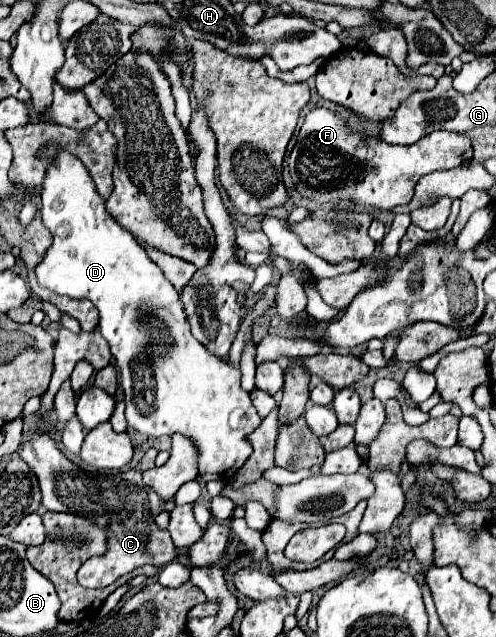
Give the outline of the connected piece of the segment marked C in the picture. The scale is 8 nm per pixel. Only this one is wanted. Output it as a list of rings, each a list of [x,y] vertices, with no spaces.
[[[33,434],[21,448],[21,458],[31,466],[35,472],[41,494],[43,506],[49,512],[69,512],[79,514],[93,522],[95,526],[107,528],[107,552],[95,558],[89,558],[79,570],[79,584],[85,588],[105,588],[113,584],[119,576],[129,574],[131,570],[153,564],[165,566],[169,564],[179,552],[173,548],[171,536],[167,530],[161,530],[155,524],[155,516],[161,512],[171,512],[175,502],[159,502],[159,496],[147,488],[141,480],[141,474],[155,466],[157,450],[149,448],[147,454],[135,468],[125,472],[87,472],[73,464],[65,454],[55,446],[55,442],[47,434]]]

